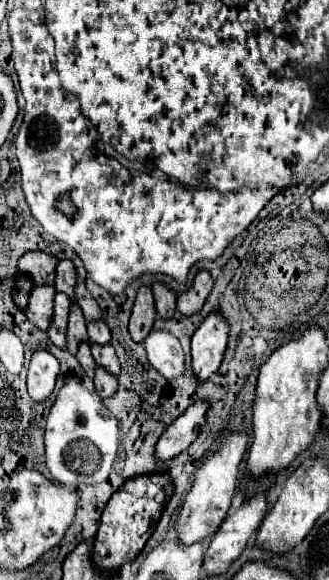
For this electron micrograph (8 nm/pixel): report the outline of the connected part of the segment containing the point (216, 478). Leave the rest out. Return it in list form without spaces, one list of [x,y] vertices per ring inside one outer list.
[[[232,433],[230,437],[226,437],[224,445],[198,467],[194,485],[188,491],[186,501],[184,501],[178,521],[176,521],[176,537],[182,541],[182,545],[192,545],[194,541],[204,541],[204,537],[210,537],[218,531],[222,519],[226,517],[226,513],[230,509],[232,495],[236,491],[238,469],[240,469],[242,457],[246,453],[246,445],[248,445],[248,437],[244,433]]]

